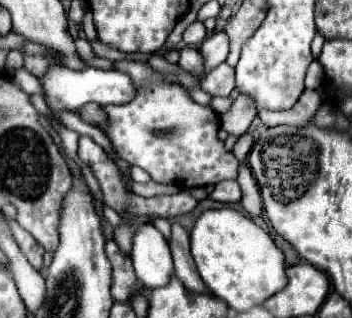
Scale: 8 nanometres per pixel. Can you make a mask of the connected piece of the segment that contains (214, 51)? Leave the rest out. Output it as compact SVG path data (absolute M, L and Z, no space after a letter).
M214 32L198 46L198 52L204 60L204 74L202 74L202 78L204 78L212 68L216 68L218 64L222 64L226 60L228 38L224 36L224 32Z

